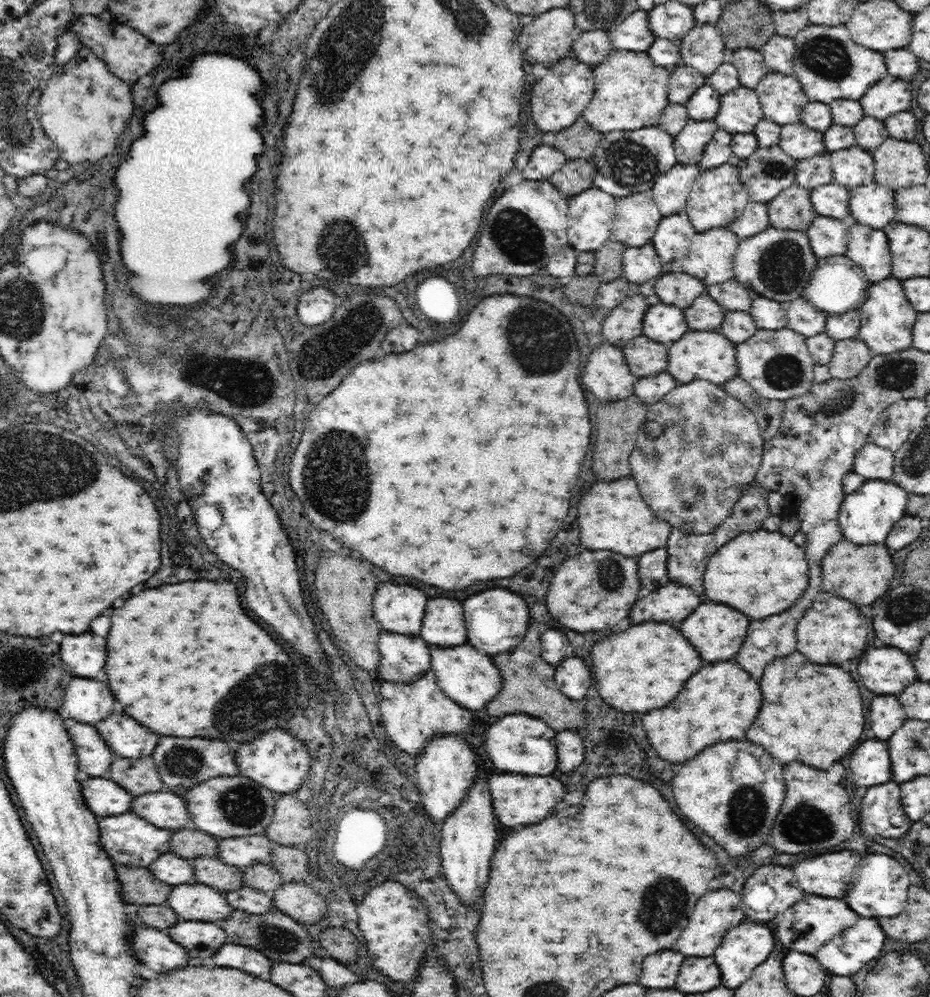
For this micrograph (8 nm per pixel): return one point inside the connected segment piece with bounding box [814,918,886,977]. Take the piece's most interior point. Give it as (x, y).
(847, 952)

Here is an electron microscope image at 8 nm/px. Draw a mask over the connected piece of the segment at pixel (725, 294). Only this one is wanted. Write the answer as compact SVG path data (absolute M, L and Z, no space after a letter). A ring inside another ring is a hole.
M735 276L722 284L707 287L707 292L726 311L749 311L751 304L760 296L748 285L742 284Z

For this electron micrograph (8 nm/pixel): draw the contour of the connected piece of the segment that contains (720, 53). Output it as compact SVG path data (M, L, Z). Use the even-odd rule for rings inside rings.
M697 24L681 40L681 60L709 78L727 59L725 42L714 24Z

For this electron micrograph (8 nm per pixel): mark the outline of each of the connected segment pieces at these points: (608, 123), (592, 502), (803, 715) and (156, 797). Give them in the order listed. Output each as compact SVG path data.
M613 49L602 64L595 65L596 92L583 115L592 128L603 134L631 131L658 124L660 114L668 106L668 72L665 66L654 64L647 52Z
M632 476L614 482L598 482L578 504L578 524L582 544L590 550L614 550L624 556L640 556L648 550L667 546L671 526L658 520L642 500Z
M796 650L786 658L774 660L764 670L760 688L762 688L762 696L764 696L762 708L760 708L760 714L754 720L752 728L748 730L746 738L756 744L762 744L780 762L786 764L792 760L802 760L808 766L828 770L834 762L842 760L858 744L862 730L864 730L862 698L860 698L858 684L854 682L852 674L848 676L848 672L842 672L842 668L812 664Z
M167 789L133 796L130 811L158 828L194 828L192 818L186 810L186 800L182 800L180 796Z

